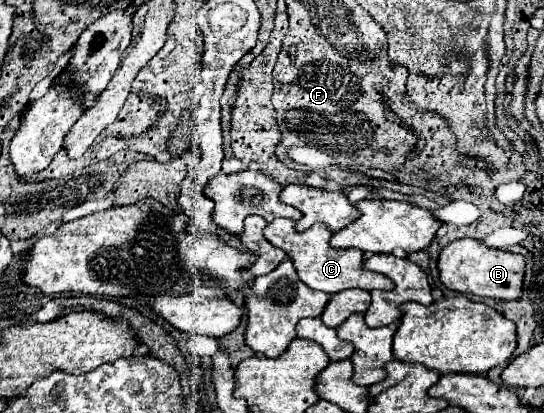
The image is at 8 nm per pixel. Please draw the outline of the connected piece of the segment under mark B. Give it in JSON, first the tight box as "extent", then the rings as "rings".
{"extent":[438,239,524,299],"rings":[[[458,239],[442,249],[438,259],[438,271],[442,285],[452,291],[494,299],[518,299],[522,293],[524,257],[510,251],[490,249],[476,239]]]}

